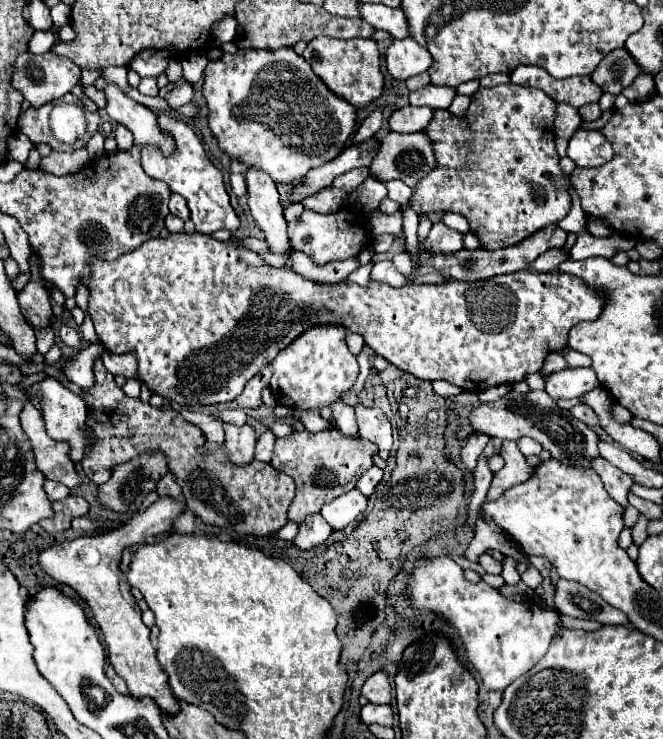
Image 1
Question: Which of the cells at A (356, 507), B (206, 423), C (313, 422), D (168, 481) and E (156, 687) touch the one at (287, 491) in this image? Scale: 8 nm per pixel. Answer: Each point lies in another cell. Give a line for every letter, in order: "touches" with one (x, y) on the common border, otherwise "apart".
A: apart
B: touches (194, 424)
C: apart
D: touches (177, 481)
E: touches (184, 500)

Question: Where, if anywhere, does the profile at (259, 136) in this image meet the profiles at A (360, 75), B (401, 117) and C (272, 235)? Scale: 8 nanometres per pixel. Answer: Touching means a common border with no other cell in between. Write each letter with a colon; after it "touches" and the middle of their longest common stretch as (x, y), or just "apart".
A: touches (327, 84)
B: apart
C: touches (265, 173)

